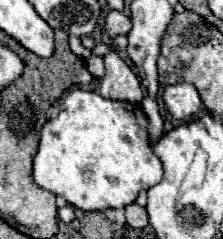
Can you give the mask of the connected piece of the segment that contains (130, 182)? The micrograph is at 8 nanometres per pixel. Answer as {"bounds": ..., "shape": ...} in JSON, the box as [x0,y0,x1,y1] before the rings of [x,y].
{"bounds":[34,90,162,210],"shape":[[[72,90],[62,98],[60,114],[42,126],[40,146],[34,156],[34,182],[44,190],[68,200],[68,204],[80,210],[106,210],[126,208],[132,204],[140,190],[162,180],[162,162],[154,154],[148,138],[148,118],[140,104],[102,98],[94,90]]]}

